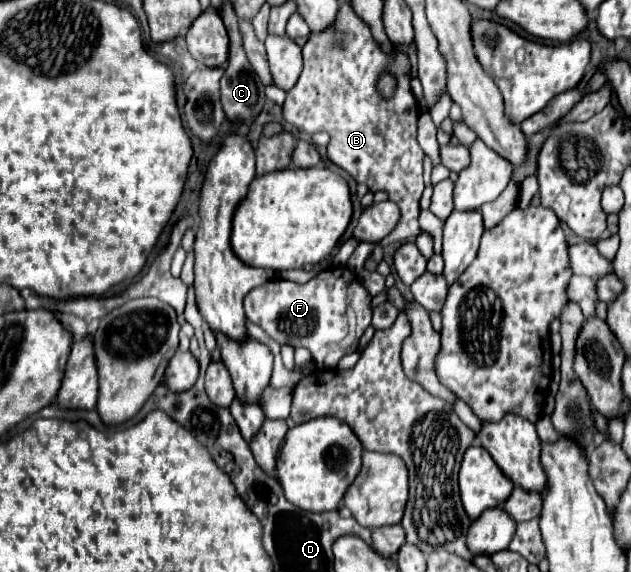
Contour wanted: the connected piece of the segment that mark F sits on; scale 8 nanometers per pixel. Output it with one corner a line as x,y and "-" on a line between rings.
333,266
333,270
327,268
319,272
307,284
279,278
253,288
245,296
245,314
253,324
261,326
271,340
281,346
305,346
311,350
317,368
329,370
335,368
345,354
357,352
359,340
371,324
371,296
347,266

